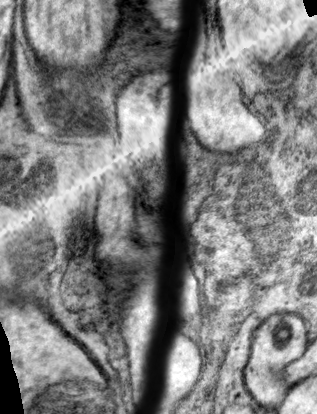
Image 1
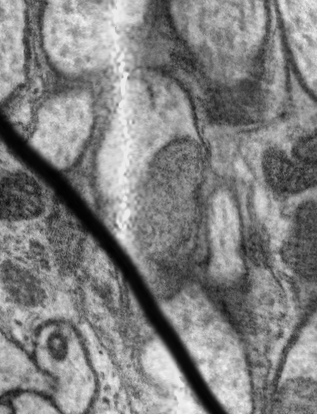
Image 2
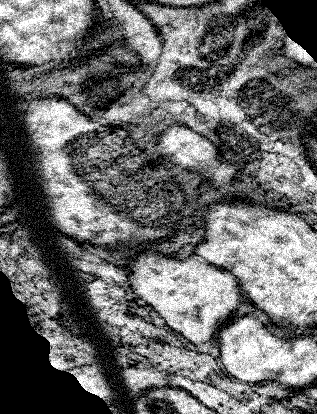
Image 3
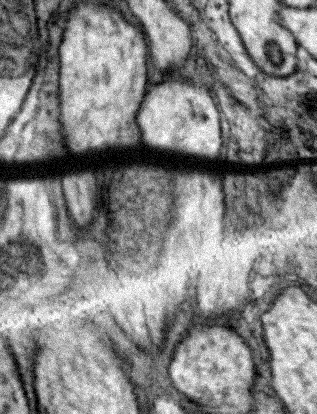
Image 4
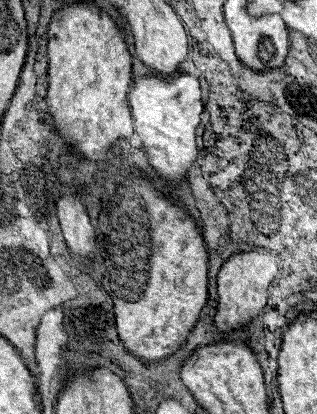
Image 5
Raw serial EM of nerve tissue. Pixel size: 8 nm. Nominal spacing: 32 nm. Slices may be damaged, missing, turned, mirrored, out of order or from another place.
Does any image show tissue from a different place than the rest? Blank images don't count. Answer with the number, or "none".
none

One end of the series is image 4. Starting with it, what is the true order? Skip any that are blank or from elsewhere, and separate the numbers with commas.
4, 2, 1, 3, 5

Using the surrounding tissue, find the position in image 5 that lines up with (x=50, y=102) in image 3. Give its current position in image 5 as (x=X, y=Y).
(x=125, y=338)

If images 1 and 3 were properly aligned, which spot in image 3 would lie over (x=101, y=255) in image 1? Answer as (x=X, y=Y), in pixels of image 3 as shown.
(x=237, y=171)

